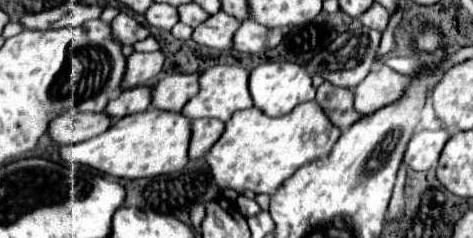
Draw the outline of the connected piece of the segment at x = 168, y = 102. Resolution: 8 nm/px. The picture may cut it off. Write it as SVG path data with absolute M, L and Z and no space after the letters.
M198 73L166 75L152 89L152 105L166 111L180 111L200 89Z

